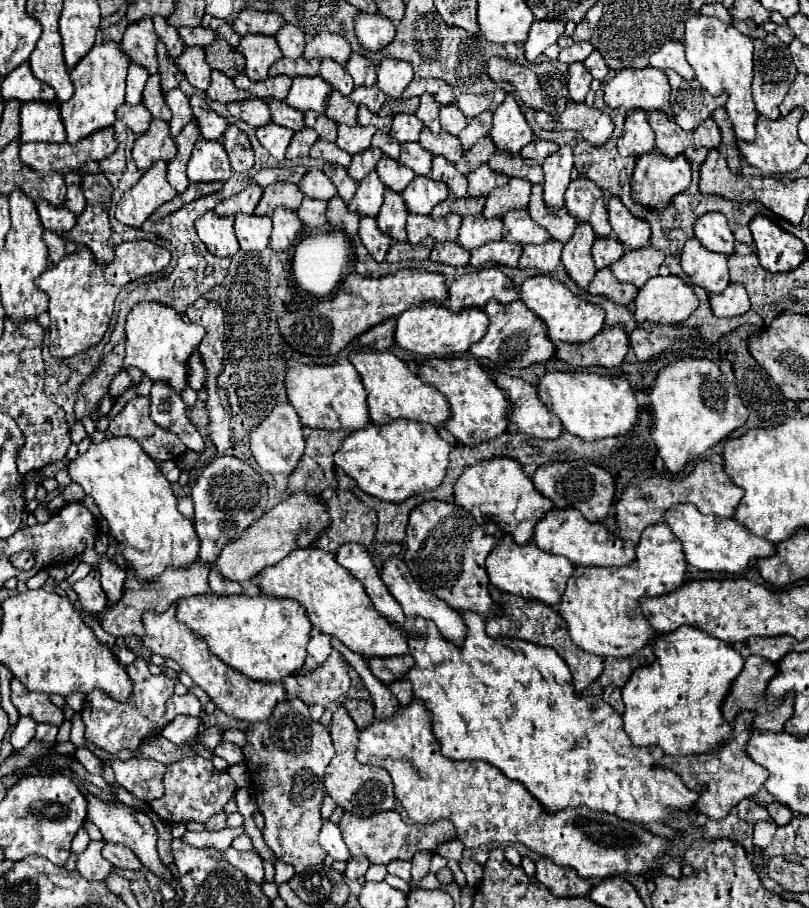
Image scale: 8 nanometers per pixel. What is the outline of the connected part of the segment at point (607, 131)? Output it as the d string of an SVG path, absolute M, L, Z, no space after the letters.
M569 101L561 117L549 117L547 113L537 111L535 119L543 129L575 129L591 145L603 145L613 133L611 117L595 107L589 107L587 103Z

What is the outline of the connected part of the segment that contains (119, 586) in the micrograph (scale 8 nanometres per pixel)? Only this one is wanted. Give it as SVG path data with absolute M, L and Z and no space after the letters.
M85 551L81 555L83 555L81 561L93 565L101 573L101 587L103 587L103 591L107 595L107 607L115 605L123 595L125 571L117 563L109 561L107 557L99 557L95 551Z

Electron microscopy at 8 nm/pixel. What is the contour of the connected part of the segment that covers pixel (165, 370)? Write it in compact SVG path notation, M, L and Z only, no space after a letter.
M141 301L133 305L127 317L127 351L125 367L137 367L153 381L169 381L169 385L181 393L187 385L187 359L193 349L201 343L205 329L193 325L185 315L179 315L177 309L159 303L159 301Z

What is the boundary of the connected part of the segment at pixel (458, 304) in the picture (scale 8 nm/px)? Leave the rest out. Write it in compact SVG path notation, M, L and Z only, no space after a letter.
M485 267L485 269L479 269L479 271L471 271L471 273L463 273L451 287L449 287L449 301L447 301L447 307L451 311L461 311L465 307L483 307L487 305L487 301L499 301L499 303L513 303L515 299L519 299L519 293L513 285L513 281L497 267Z

